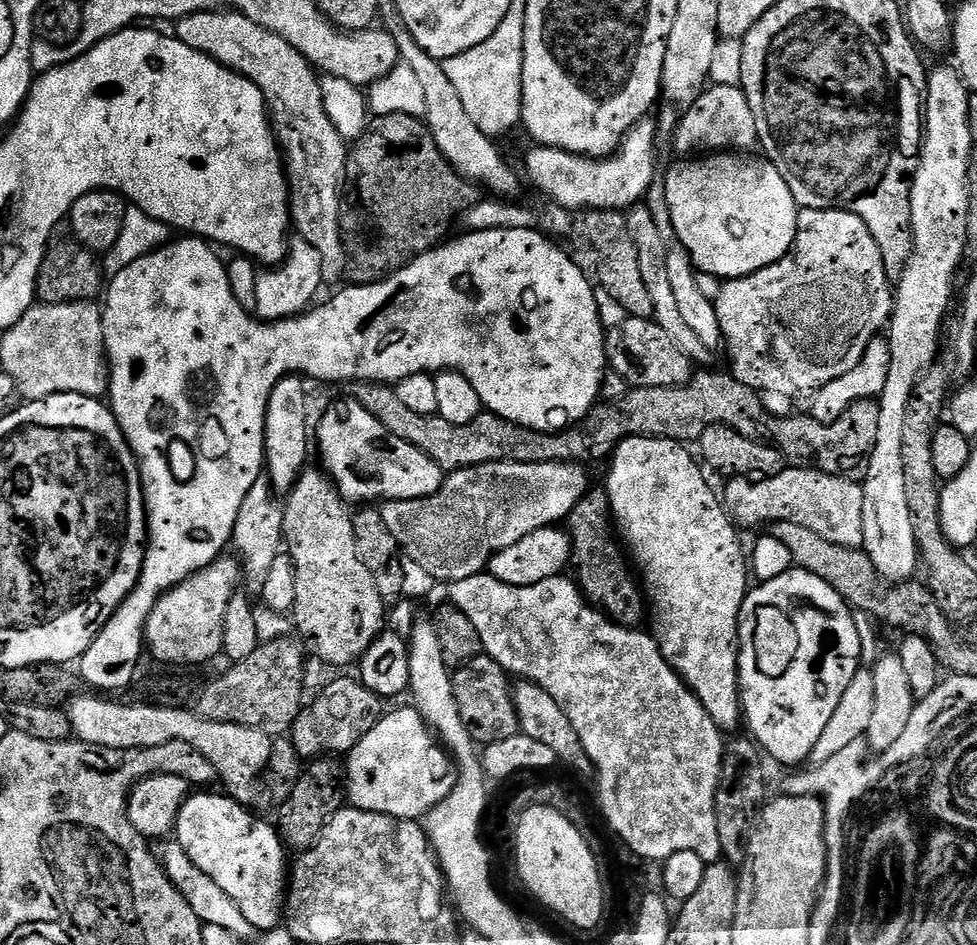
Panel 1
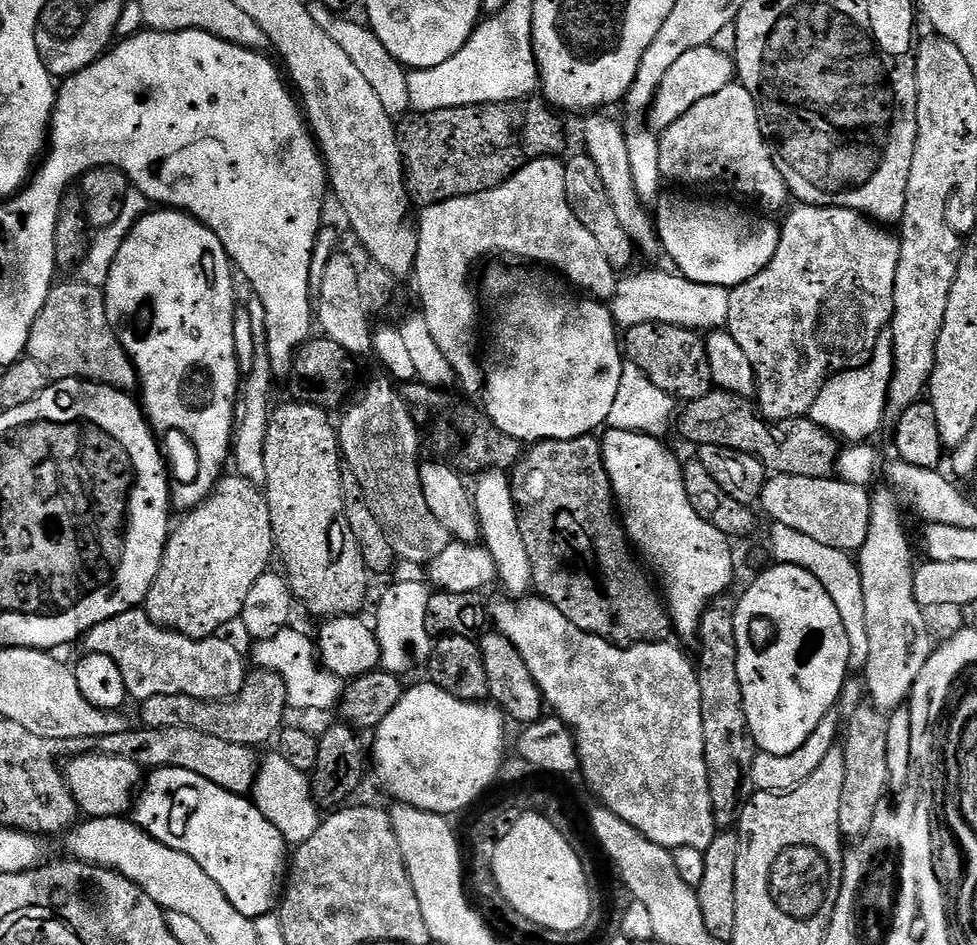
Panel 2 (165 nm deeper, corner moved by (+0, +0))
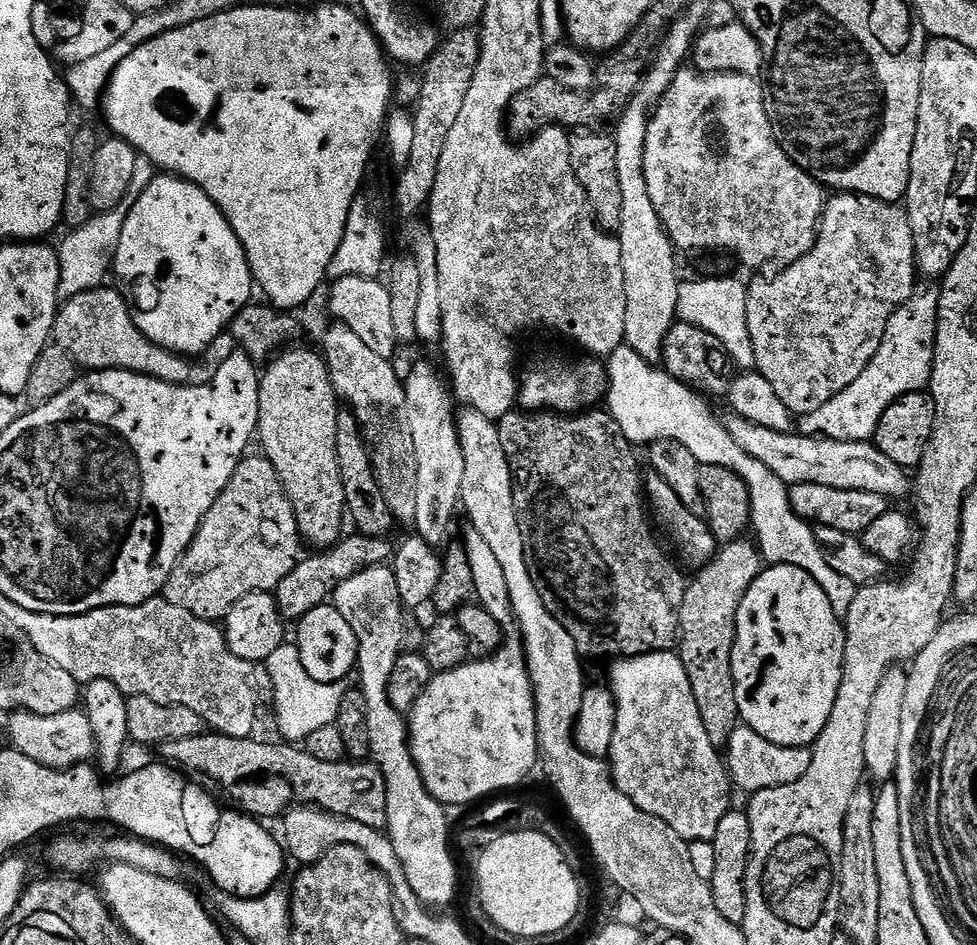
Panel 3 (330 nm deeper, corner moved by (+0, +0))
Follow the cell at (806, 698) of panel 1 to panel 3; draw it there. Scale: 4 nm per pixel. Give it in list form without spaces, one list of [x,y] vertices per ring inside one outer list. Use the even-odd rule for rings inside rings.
[[[774,564],[765,567],[760,577],[752,583],[750,590],[742,598],[742,606],[738,606],[736,615],[736,641],[732,651],[732,673],[734,674],[734,694],[738,698],[738,710],[743,727],[754,730],[754,734],[762,734],[766,742],[774,742],[778,746],[787,748],[807,748],[816,743],[822,734],[826,722],[830,722],[830,710],[834,710],[834,698],[838,698],[838,686],[842,682],[844,669],[844,625],[841,617],[836,616],[826,592],[818,582],[798,566]]]

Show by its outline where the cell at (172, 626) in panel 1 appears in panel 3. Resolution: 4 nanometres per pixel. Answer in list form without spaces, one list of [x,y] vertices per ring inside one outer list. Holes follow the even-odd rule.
[[[260,454],[251,456],[240,461],[226,490],[222,490],[214,506],[210,506],[192,545],[184,551],[164,584],[163,599],[169,600],[173,606],[182,606],[182,610],[190,610],[190,614],[203,620],[223,621],[234,602],[246,598],[246,594],[272,592],[302,559],[302,537],[290,498],[269,460]]]

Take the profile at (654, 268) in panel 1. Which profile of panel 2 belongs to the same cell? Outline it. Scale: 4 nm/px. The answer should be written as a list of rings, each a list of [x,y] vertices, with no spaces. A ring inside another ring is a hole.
[[[606,114],[587,115],[582,126],[582,138],[586,144],[586,154],[591,157],[601,175],[602,186],[606,189],[606,194],[610,204],[614,206],[614,214],[618,217],[623,230],[631,238],[633,247],[641,254],[654,260],[660,258],[663,248],[660,242],[660,235],[656,230],[655,221],[651,213],[646,212],[644,202],[637,194],[634,186],[633,171],[630,170],[630,158],[628,141],[625,129],[614,120],[604,116]]]

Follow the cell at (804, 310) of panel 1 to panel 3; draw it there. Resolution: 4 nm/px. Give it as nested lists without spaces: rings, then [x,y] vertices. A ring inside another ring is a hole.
[[[841,192],[833,195],[825,203],[824,213],[820,216],[818,231],[812,241],[812,248],[802,258],[785,263],[784,268],[777,276],[760,276],[753,284],[747,285],[748,289],[748,329],[750,330],[750,342],[754,346],[754,358],[756,359],[755,371],[760,373],[770,386],[774,386],[774,394],[792,412],[793,417],[809,416],[818,410],[818,406],[826,406],[834,394],[842,394],[866,366],[870,366],[870,358],[878,354],[878,346],[882,346],[882,338],[890,318],[911,298],[918,287],[918,269],[916,267],[916,251],[914,250],[914,234],[910,230],[908,213],[899,203],[887,204],[884,200],[859,196],[853,192]]]

